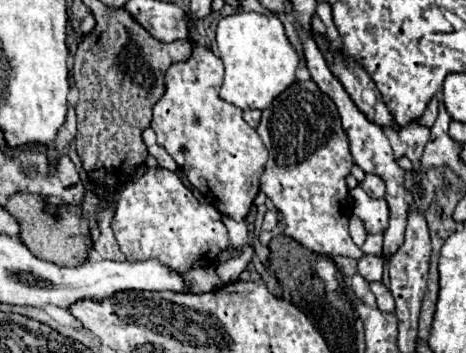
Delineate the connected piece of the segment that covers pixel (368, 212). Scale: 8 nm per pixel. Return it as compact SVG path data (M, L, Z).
M357 184L351 190L351 206L355 208L357 216L361 218L367 234L379 234L387 230L389 220L389 206L383 198L369 198L363 188Z

